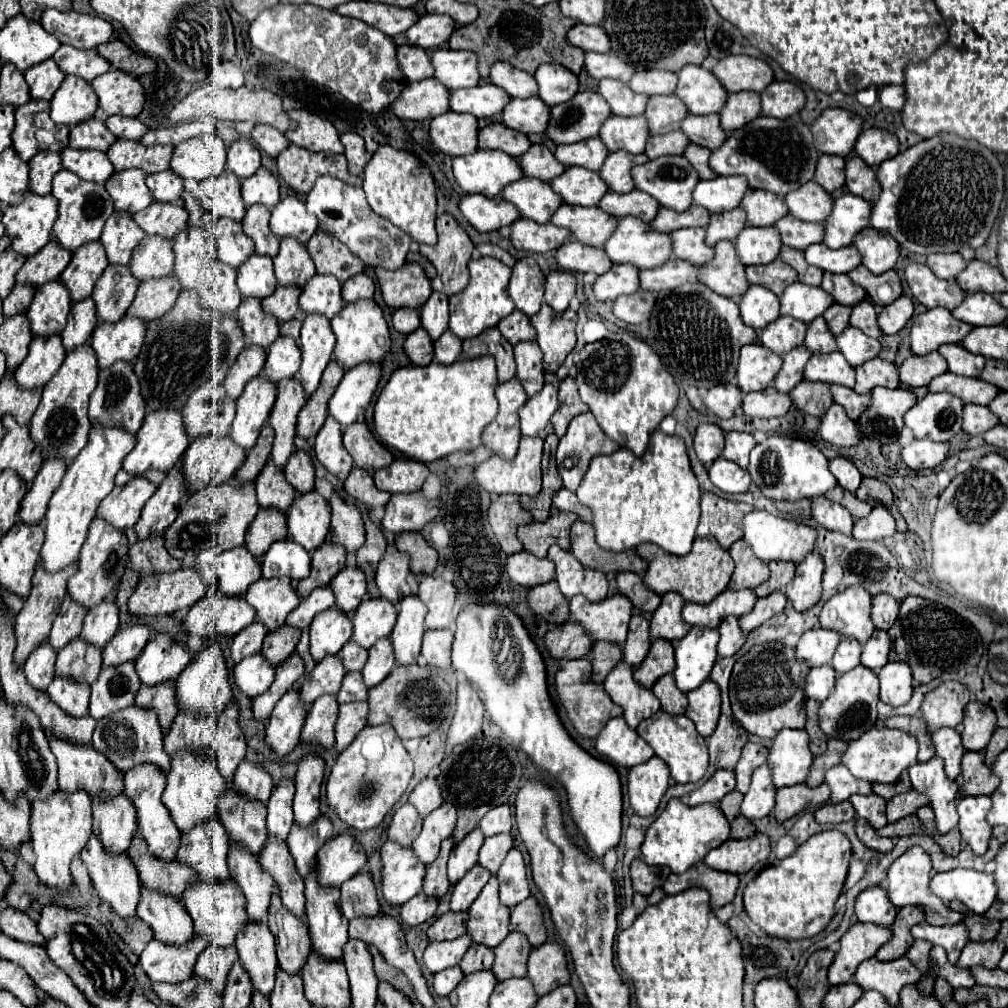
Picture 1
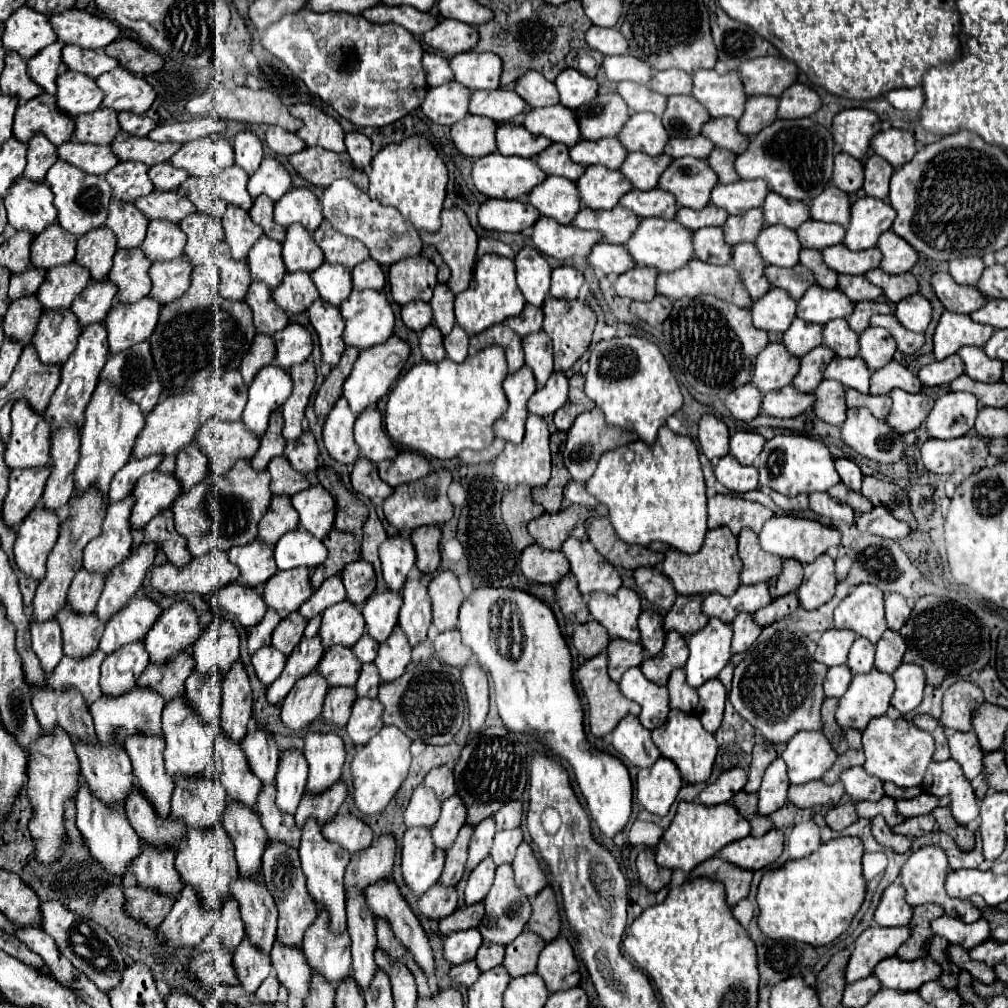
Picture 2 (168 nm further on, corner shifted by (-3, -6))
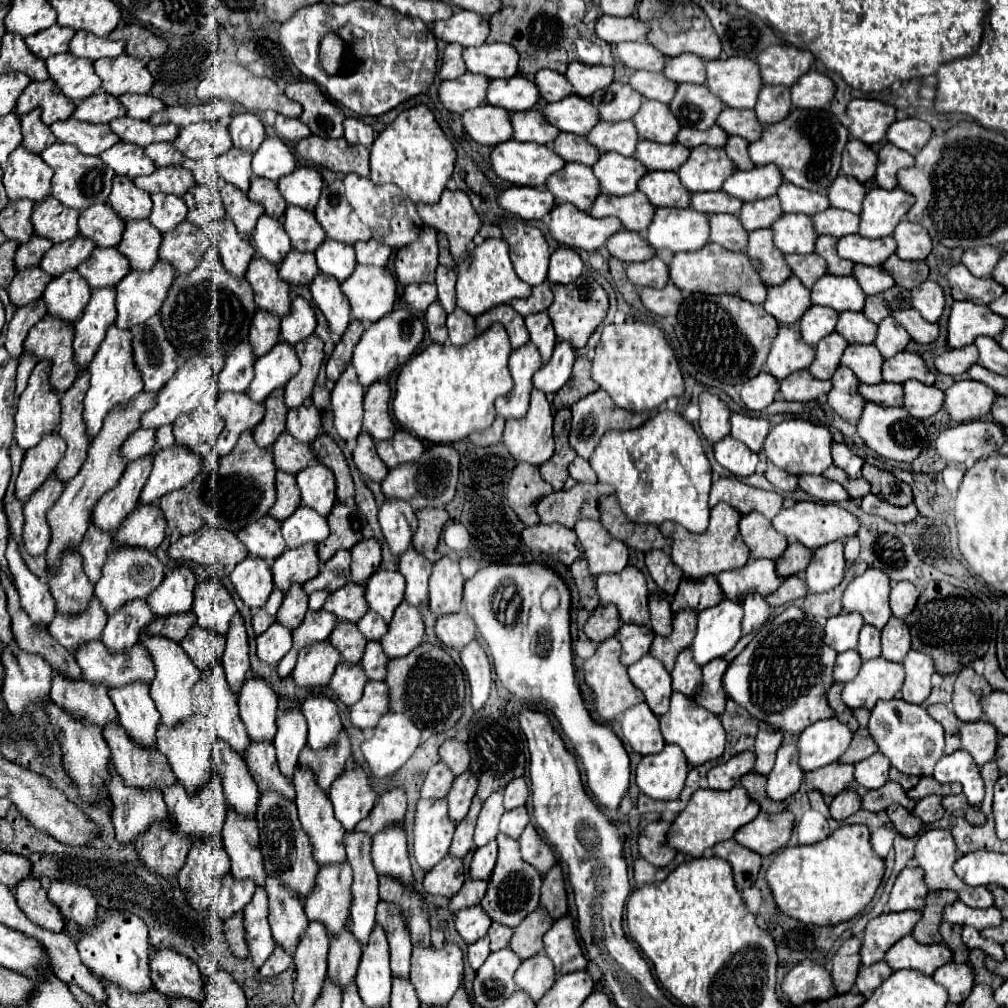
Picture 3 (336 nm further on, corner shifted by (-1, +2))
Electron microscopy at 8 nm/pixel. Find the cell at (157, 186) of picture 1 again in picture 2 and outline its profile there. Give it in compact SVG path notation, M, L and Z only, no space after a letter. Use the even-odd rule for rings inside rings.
M170 161L152 165L148 175L150 175L154 187L162 189L162 191L174 191L174 189L178 189L180 183L188 177L188 173L184 169L176 169Z

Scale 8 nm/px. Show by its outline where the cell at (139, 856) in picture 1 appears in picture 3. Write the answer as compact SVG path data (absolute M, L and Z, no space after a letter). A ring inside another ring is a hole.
M118 723L104 729L104 739L110 745L112 765L124 779L124 785L144 791L158 789L162 793L164 789L176 785L176 777L162 753L148 753L146 749L136 747Z

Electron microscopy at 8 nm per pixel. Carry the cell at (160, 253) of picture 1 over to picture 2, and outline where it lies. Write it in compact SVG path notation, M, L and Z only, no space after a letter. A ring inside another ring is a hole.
M154 219L148 225L146 239L140 247L150 261L170 261L182 255L184 245L186 235L182 235L182 229L178 225L166 219Z

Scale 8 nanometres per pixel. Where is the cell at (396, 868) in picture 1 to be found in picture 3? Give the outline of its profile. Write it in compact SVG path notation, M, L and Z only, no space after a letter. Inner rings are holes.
M420 799L414 815L414 859L424 869L430 871L448 855L448 847L454 835L454 823L448 819L446 801L426 801Z

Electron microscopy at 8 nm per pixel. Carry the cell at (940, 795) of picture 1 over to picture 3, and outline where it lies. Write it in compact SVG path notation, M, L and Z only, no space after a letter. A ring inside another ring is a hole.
M962 749L954 751L952 755L944 755L936 763L932 777L938 783L962 783L968 803L972 807L980 807L980 801L984 797L984 783L980 779L976 763Z

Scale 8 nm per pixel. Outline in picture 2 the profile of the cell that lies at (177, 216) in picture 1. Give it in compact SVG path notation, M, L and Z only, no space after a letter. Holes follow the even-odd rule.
M154 189L150 195L140 197L136 201L136 205L138 205L138 209L142 209L146 213L148 219L162 217L162 219L168 219L168 221L174 221L174 223L180 223L182 217L196 211L192 201L180 189L176 189L176 191Z

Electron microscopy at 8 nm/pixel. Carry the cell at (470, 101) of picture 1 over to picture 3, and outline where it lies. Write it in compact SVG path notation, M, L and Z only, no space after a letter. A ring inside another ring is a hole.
M514 75L510 79L492 79L486 91L486 103L502 107L510 113L526 111L538 101L538 89L534 81Z

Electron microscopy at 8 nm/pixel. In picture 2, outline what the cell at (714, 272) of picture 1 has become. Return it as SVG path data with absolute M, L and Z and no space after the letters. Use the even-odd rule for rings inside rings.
M738 243L734 247L732 265L738 269L744 285L754 301L758 301L762 295L766 295L768 289L772 287L764 275L766 263L754 243Z

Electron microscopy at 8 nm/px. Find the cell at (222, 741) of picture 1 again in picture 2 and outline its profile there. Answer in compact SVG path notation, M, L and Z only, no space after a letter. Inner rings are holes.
M238 659L224 675L224 705L222 705L222 727L236 743L242 743L250 715L252 715L252 687L244 663Z

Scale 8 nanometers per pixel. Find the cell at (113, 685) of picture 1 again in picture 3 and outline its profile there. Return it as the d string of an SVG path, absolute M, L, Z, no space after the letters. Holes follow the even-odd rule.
M130 601L112 617L108 617L102 643L110 653L128 651L138 643L144 627L148 627L152 619L154 615L150 613L146 601Z

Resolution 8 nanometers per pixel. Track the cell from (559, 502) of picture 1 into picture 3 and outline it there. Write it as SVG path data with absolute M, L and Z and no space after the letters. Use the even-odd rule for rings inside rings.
M576 457L570 467L568 467L568 473L570 477L576 481L576 483L596 483L596 473L592 471L590 463L588 461L582 461L580 457Z

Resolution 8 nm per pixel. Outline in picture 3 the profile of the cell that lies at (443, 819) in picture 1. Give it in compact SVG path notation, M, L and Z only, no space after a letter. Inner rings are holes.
M466 771L454 779L454 783L446 795L446 803L448 803L448 817L456 825L466 817L470 801L476 795L476 787L478 787L478 781L470 771Z

